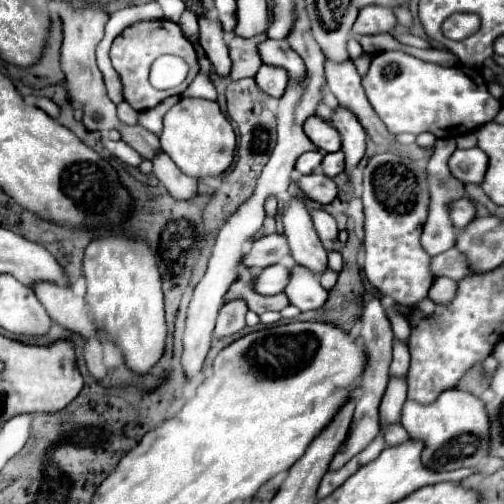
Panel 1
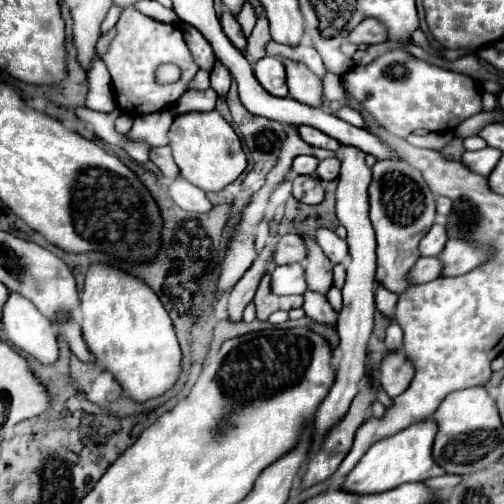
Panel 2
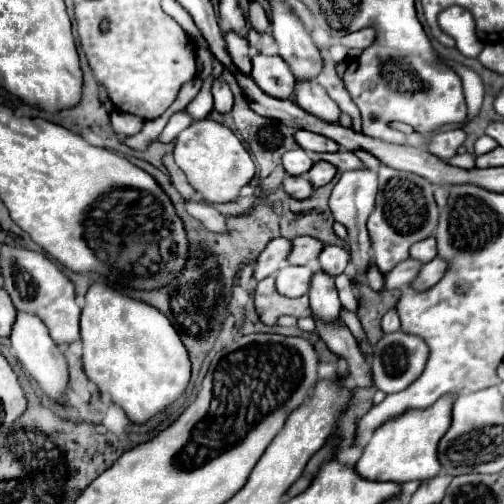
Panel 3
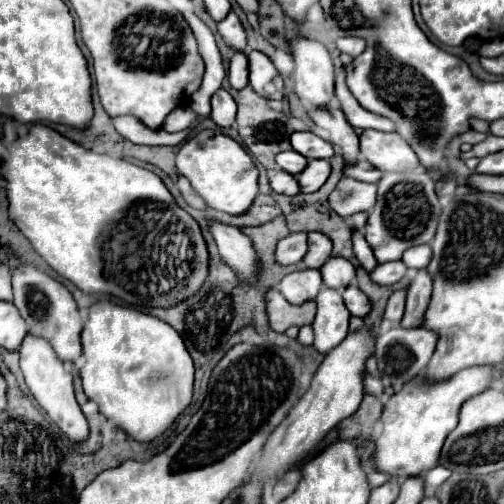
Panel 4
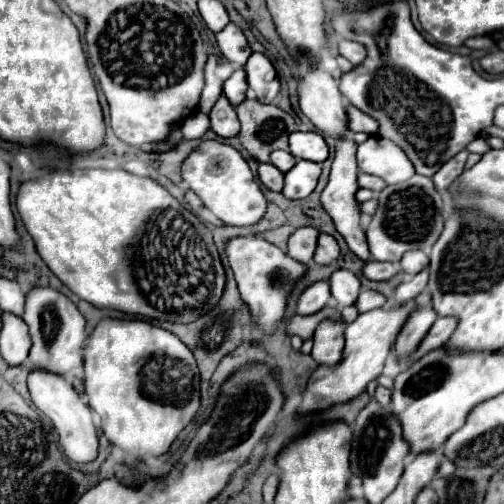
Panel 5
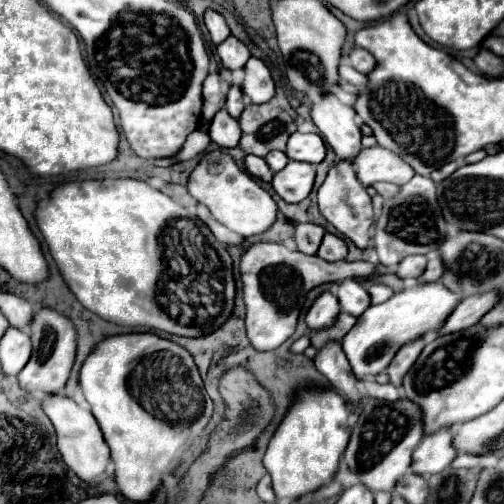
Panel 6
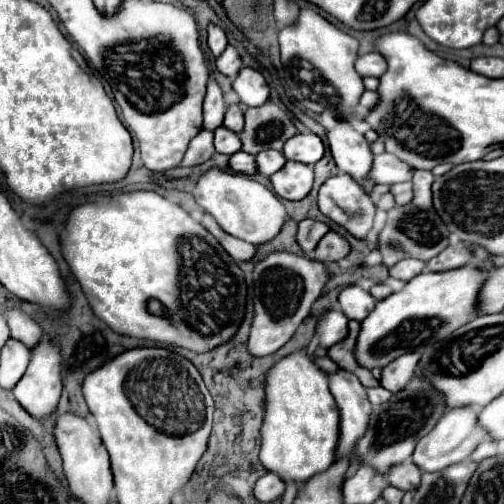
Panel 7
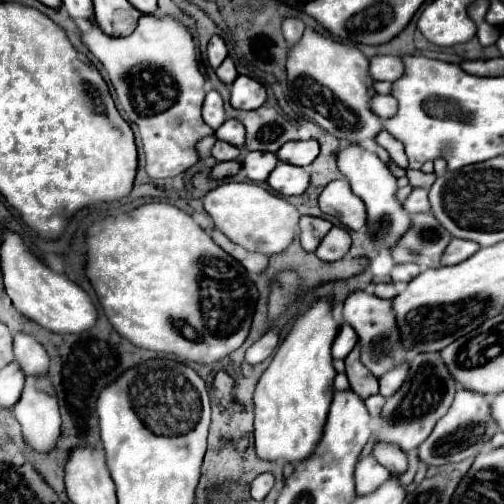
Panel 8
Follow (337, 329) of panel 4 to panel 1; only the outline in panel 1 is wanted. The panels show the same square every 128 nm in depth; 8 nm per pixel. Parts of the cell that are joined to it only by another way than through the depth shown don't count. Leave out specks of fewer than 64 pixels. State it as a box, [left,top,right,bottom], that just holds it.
[282,198,328,276]

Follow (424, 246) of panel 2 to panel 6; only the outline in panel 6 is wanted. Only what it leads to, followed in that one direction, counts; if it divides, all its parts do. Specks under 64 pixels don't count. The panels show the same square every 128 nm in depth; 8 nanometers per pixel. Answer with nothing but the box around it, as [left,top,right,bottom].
[394,256,426,280]

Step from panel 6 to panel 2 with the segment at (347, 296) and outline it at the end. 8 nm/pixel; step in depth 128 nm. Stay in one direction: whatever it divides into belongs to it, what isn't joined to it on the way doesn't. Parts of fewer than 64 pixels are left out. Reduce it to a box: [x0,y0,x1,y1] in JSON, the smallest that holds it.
[316,228,348,264]

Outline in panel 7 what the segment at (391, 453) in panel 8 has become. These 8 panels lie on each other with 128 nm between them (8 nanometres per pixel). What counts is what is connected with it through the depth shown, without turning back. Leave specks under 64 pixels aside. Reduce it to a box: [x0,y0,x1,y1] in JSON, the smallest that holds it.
[388,460,422,490]

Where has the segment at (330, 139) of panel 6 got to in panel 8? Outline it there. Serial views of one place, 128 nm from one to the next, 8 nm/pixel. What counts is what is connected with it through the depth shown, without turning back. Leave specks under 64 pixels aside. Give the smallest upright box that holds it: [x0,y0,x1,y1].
[338,144,412,250]

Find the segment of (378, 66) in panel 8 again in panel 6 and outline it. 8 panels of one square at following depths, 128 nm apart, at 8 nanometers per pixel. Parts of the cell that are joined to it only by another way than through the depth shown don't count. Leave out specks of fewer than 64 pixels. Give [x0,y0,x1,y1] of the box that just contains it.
[350,48,374,74]

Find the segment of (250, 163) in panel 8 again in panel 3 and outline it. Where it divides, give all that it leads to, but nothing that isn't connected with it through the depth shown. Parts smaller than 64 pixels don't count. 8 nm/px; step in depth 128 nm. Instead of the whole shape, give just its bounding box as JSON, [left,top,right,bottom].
[282,150,312,176]

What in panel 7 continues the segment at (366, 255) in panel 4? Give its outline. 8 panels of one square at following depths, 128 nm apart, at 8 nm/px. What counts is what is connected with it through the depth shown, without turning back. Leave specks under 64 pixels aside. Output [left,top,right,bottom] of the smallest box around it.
[318,174,376,238]

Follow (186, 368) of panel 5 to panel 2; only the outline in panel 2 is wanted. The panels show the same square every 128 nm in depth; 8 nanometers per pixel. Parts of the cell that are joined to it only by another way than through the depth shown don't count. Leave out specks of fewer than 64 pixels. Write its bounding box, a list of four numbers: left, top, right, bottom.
[80,264,182,404]

